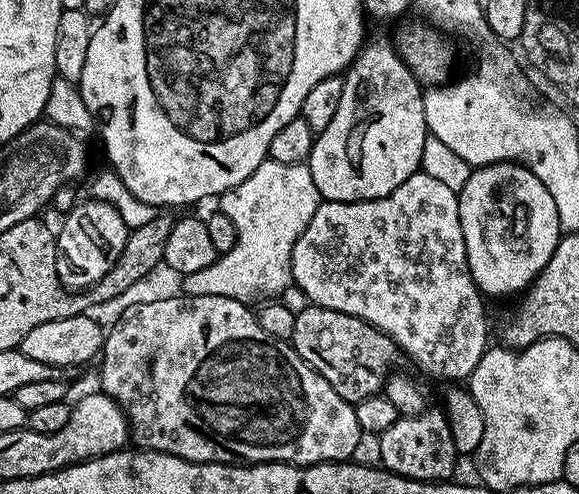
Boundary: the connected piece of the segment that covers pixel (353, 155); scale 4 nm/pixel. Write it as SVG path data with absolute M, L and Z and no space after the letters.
M372 40L365 44L346 70L344 86L342 87L342 99L338 99L338 111L334 115L334 120L326 126L326 131L316 134L316 142L306 162L310 175L314 175L314 187L318 187L324 201L376 201L379 197L390 196L397 187L402 183L406 183L406 179L410 179L410 175L418 172L421 168L420 160L424 157L424 144L430 141L428 124L424 114L424 94L425 90L420 82L416 80L416 76L408 70L408 65L400 57L395 44L388 42L387 45L384 41Z

